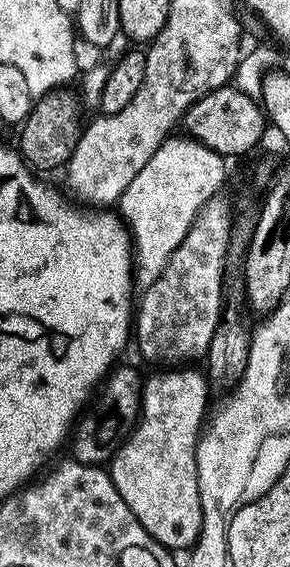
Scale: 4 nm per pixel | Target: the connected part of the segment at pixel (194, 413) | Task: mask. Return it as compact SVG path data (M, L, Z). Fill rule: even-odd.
M183 367L180 373L167 373L146 382L141 393L143 422L123 445L115 466L110 466L121 499L145 527L150 537L169 551L190 550L203 529L202 505L198 495L198 467L195 462L199 428L207 409L209 381L206 376Z

